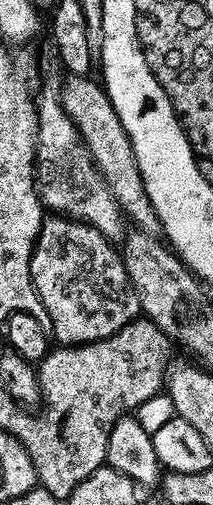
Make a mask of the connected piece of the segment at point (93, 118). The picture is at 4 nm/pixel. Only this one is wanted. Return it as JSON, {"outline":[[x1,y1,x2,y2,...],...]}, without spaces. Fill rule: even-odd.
{"outline":[[71,74,60,86,62,107,66,115,76,124,82,137,82,143,88,148,96,168,110,185,110,191,116,196,118,206,127,219,134,221,137,229,149,234,161,235,162,221,152,206,152,200,146,195,144,180,140,176,140,168,136,164,136,152,132,148,132,140,128,140,128,132,124,132,124,124,120,124,120,116,116,108,112,108,112,100,105,89,93,77,84,74]]}

